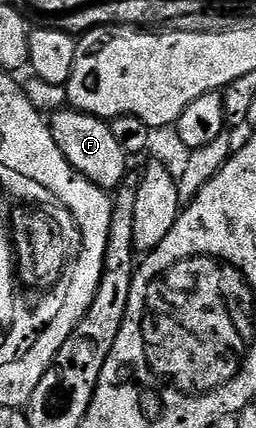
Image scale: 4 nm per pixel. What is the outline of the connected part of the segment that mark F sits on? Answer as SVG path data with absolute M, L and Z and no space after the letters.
M65 106L51 113L48 125L54 134L54 142L58 142L58 150L66 154L66 162L70 162L78 174L105 190L115 190L122 184L124 176L130 171L130 157L126 150L122 150L118 138L114 138L114 130L109 121Z

